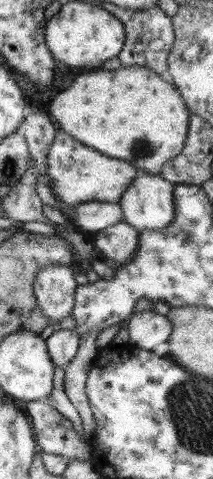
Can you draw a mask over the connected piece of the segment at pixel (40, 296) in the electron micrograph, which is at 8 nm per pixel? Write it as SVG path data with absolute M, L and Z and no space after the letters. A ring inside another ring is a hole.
M50 264L41 267L36 274L34 296L40 310L54 324L71 315L79 287L75 273L69 265Z

